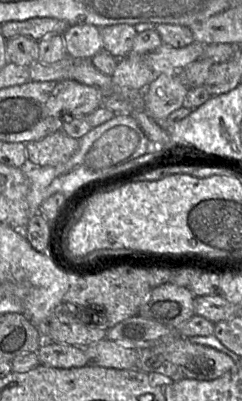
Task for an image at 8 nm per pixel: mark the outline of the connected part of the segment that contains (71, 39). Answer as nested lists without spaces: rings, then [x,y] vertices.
[[[92,24],[70,26],[63,39],[68,56],[74,59],[91,59],[103,50],[100,28]]]

